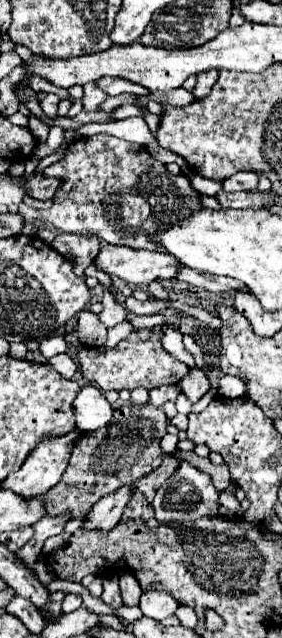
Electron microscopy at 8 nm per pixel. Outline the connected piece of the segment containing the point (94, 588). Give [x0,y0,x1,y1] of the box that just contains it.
[81,574,103,598]

